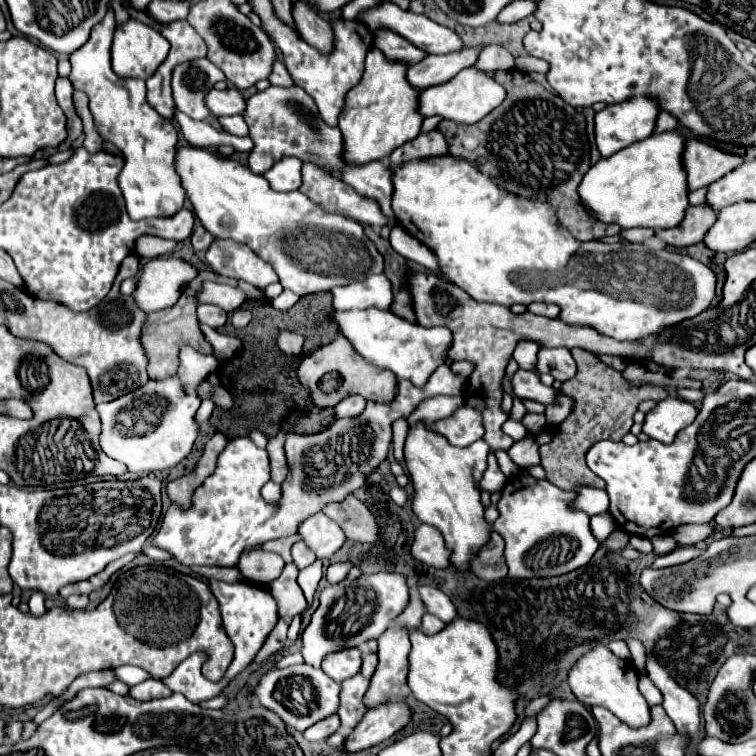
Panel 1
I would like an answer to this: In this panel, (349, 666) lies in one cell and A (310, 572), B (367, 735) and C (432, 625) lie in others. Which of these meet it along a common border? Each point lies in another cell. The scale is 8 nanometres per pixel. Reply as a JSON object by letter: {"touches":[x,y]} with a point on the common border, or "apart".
{"A":"apart","B":"apart","C":"apart"}

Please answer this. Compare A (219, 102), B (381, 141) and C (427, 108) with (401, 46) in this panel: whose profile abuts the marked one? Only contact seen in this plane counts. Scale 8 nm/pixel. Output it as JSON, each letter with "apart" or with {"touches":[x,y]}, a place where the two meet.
{"A":"apart","B":{"touches":[388,58]},"C":"apart"}

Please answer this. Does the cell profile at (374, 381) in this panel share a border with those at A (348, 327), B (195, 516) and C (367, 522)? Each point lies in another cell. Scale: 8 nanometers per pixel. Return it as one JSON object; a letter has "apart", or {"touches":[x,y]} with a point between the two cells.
{"A":{"touches":[365,358]},"B":{"touches":[389,401]},"C":"apart"}

